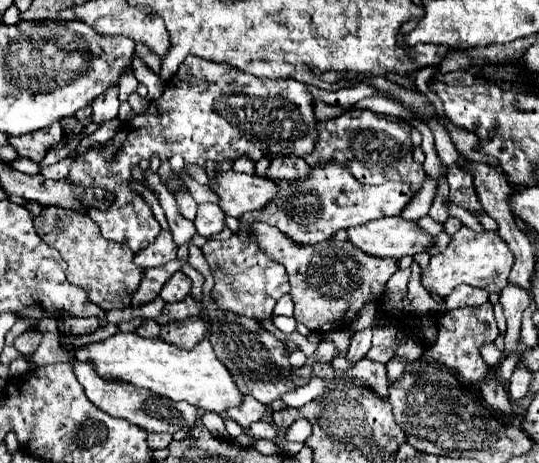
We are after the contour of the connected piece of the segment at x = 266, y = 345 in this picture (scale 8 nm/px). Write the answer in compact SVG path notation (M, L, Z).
M205 277L203 283L203 301L209 309L211 317L211 345L215 355L231 369L241 393L253 395L263 405L271 405L273 401L281 399L287 391L307 385L313 379L313 359L307 359L303 367L293 367L289 363L289 351L285 343L275 339L269 331L265 331L257 321L237 315L237 313L219 313L215 305L211 305L211 285L213 277Z

